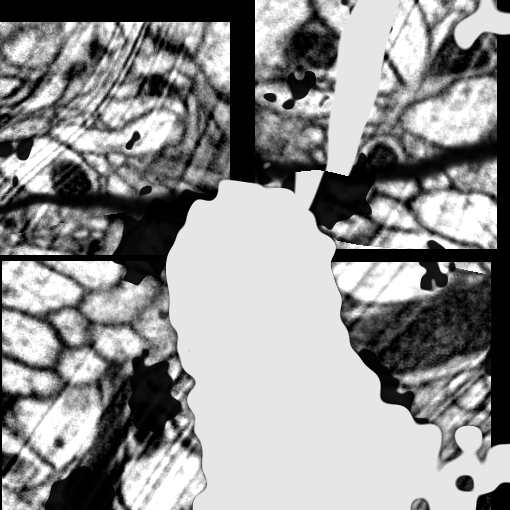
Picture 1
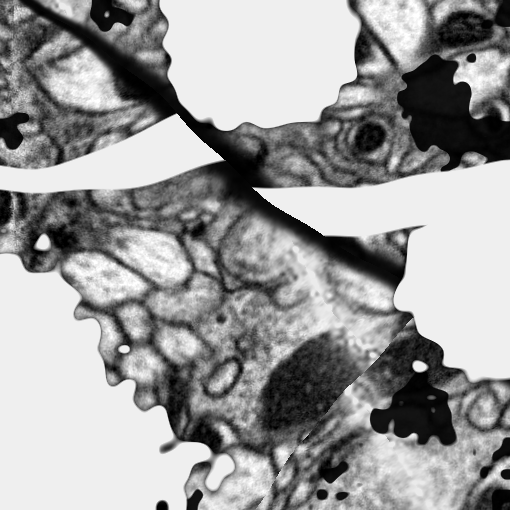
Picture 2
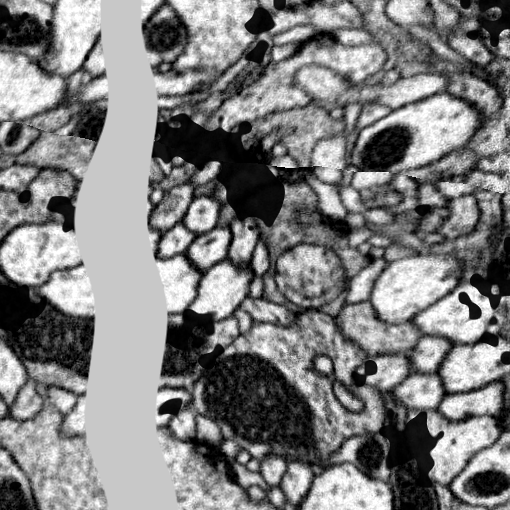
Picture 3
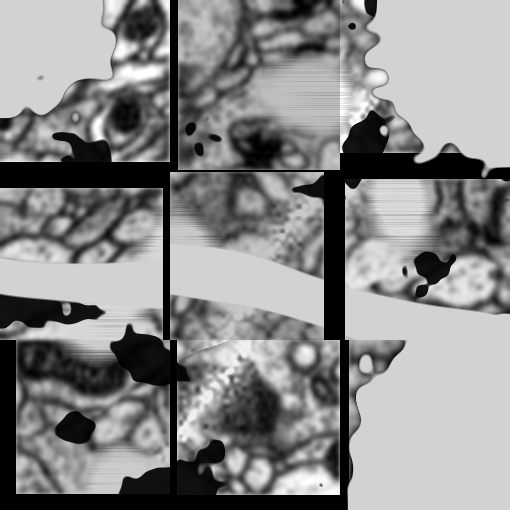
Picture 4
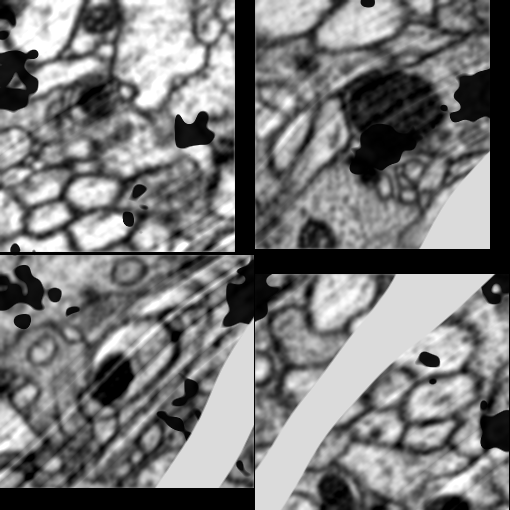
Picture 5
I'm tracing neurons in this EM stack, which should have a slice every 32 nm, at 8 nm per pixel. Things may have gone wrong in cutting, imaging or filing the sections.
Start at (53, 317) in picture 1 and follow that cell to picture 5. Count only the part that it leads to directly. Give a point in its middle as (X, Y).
(388, 393)

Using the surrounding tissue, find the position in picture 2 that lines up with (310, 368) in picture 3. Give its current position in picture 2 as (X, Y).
(262, 347)

